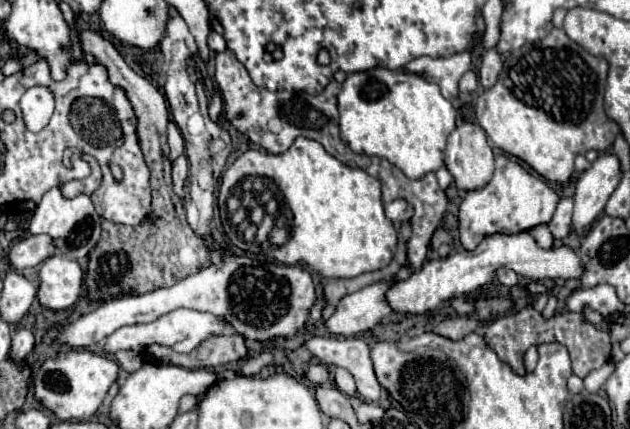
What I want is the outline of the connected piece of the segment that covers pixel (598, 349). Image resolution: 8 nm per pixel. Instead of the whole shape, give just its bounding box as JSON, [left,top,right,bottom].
[485,307,611,377]

